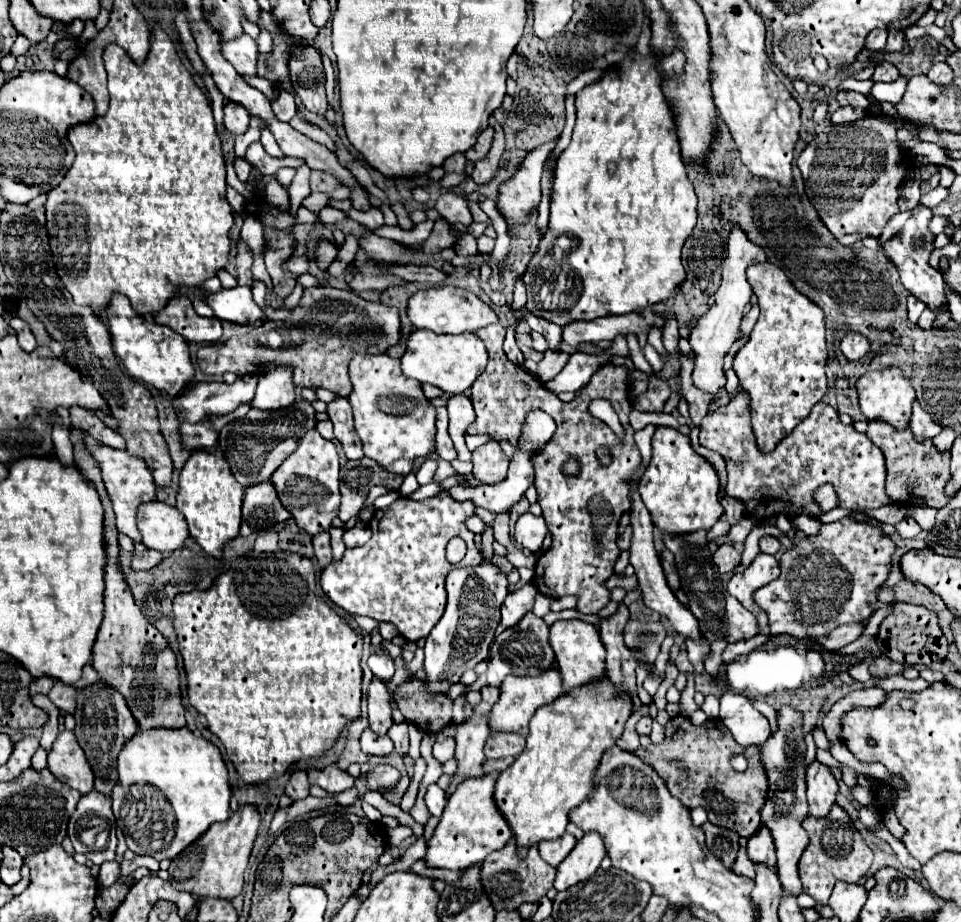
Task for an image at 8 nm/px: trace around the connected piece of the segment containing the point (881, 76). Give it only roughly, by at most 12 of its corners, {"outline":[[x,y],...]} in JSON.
{"outline":[[880,62],[874,82],[894,82],[900,72],[894,64]]}

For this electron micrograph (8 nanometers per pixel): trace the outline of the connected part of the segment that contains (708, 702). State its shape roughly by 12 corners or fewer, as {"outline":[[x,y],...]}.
{"outline":[[707,696],[701,708],[709,719],[719,716],[719,700]]}

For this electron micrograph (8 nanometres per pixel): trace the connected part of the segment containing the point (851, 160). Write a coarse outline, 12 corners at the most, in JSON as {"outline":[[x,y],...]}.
{"outline":[[894,116],[826,126],[800,154],[842,242],[898,214],[910,160]]}

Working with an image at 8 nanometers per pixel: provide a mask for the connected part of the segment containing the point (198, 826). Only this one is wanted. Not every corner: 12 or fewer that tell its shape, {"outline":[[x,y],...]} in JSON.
{"outline":[[178,728],[138,730],[122,786],[152,784],[176,816],[174,858],[230,812],[220,750]]}

